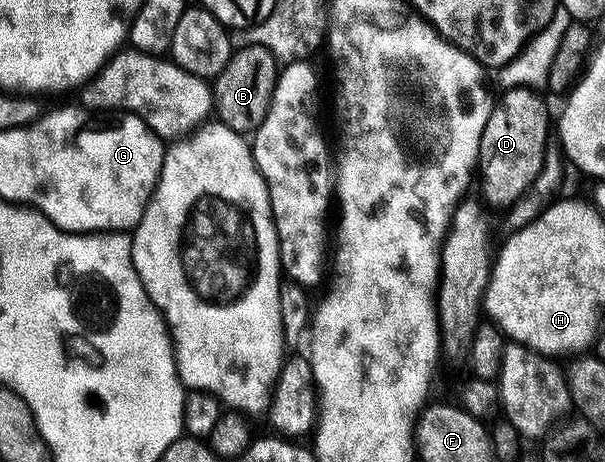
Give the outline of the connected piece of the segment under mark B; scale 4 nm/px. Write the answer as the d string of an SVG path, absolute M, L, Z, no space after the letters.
M248 44L231 55L230 61L212 81L212 108L217 119L227 124L233 132L253 133L268 114L270 99L278 81L279 61L264 46Z

